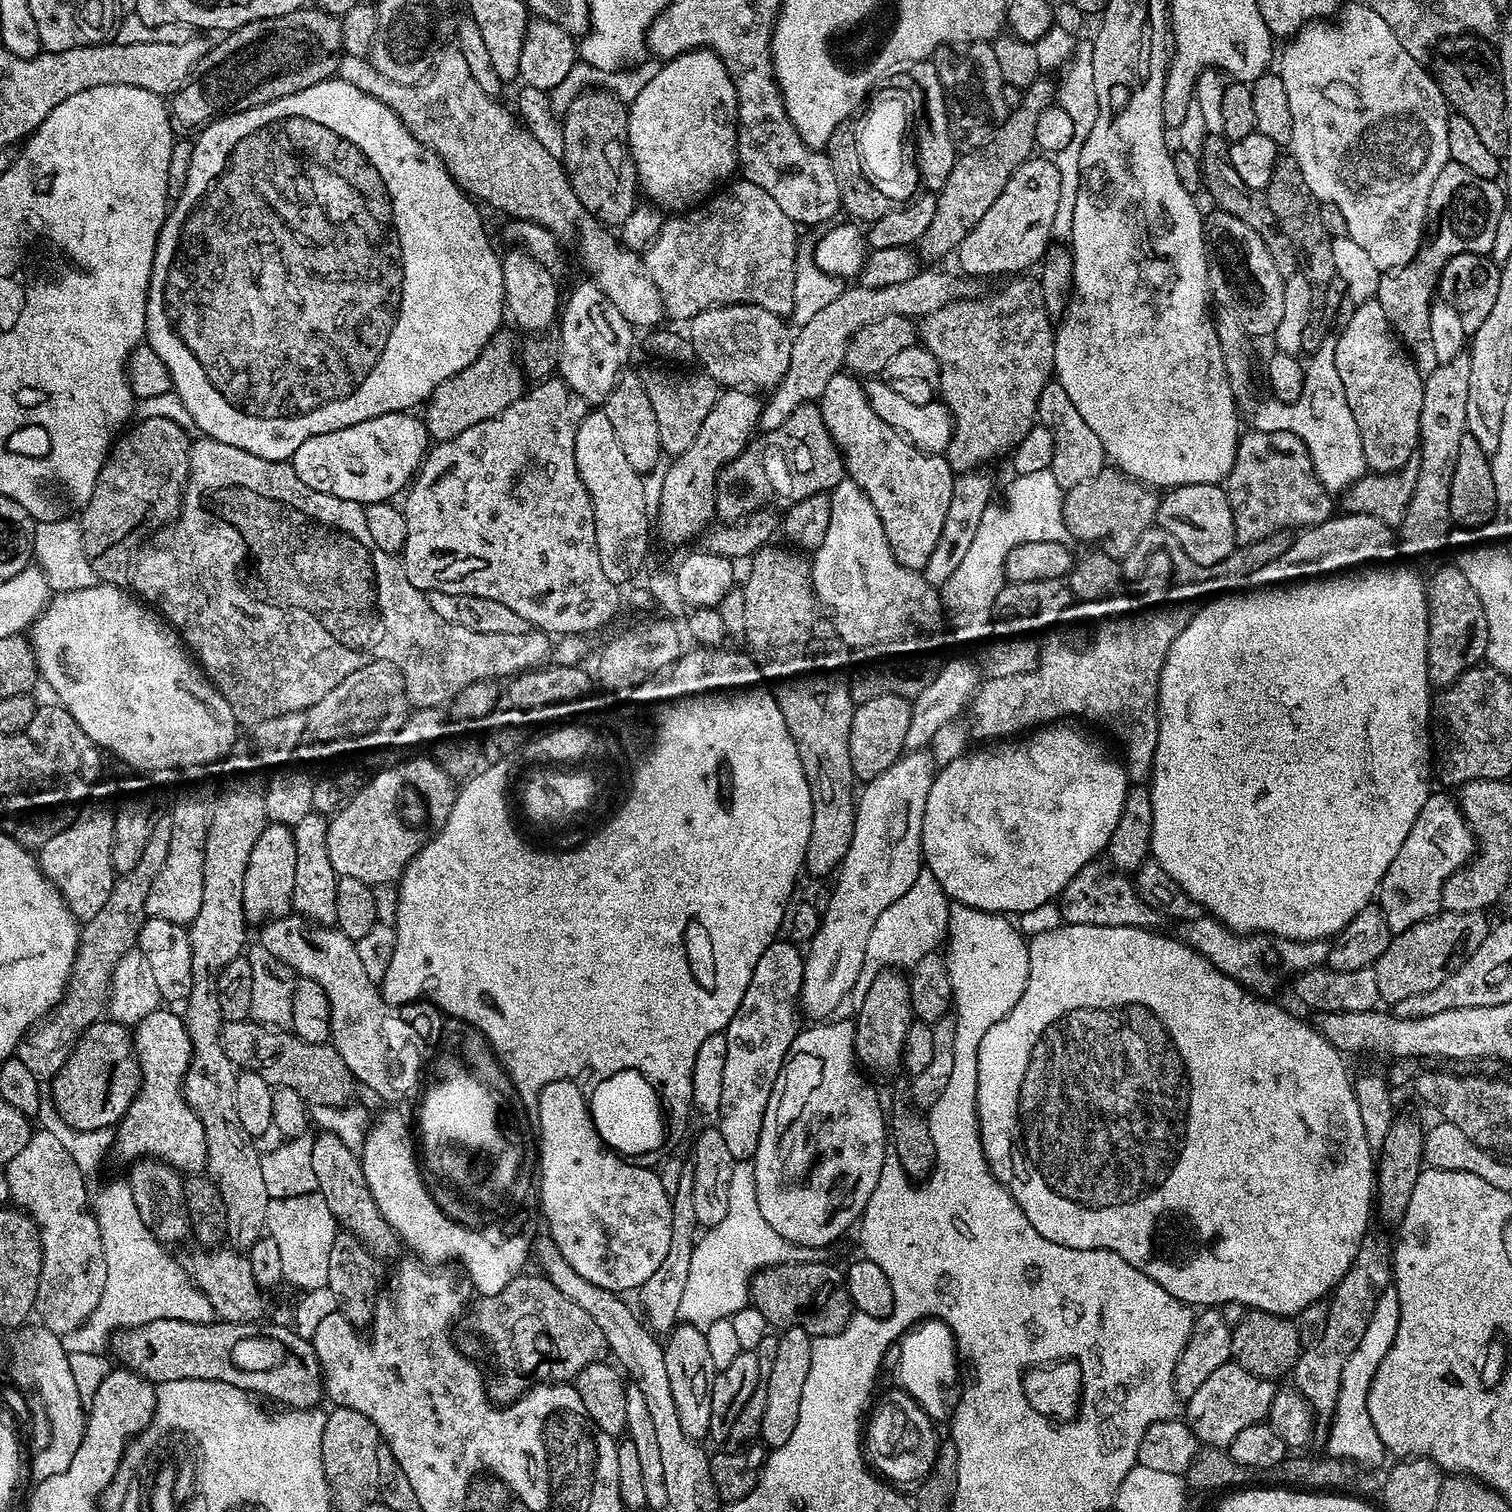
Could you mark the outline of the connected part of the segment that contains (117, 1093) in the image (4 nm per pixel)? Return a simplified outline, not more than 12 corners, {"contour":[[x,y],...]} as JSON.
{"contour":[[97,1022],[50,1081],[67,1126],[102,1131],[133,1101],[129,1029]]}

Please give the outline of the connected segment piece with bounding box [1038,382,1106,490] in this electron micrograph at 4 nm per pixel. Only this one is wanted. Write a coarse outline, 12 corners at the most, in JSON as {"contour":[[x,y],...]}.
{"contour":[[1050,382],[1038,413],[1054,434],[1050,471],[1065,490],[1106,467],[1104,443]]}

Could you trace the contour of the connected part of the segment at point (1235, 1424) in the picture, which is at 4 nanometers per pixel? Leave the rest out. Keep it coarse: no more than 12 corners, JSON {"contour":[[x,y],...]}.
{"contour":[[1241,1364],[1218,1366],[1182,1419],[1209,1449],[1259,1424],[1274,1388]]}

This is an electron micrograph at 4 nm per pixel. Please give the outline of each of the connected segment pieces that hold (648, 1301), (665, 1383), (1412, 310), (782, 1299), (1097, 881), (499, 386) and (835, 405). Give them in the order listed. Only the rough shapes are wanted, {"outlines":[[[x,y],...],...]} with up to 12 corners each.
{"outlines":[[[694,1184],[672,1192],[666,1257],[638,1290],[647,1325],[673,1329],[698,1220]],[[565,1260],[559,1290],[636,1372],[656,1434],[676,1432],[664,1347],[617,1293]],[[1450,162],[1426,242],[1381,271],[1375,300],[1420,375],[1440,365],[1428,317],[1440,272],[1491,253],[1504,189]],[[763,1268],[751,1303],[769,1325],[833,1336],[854,1309],[843,1271]],[[1087,864],[1058,897],[1064,924],[1152,926],[1131,879]],[[513,334],[435,388],[429,437],[450,441],[526,392]],[[855,375],[818,401],[894,558],[923,570],[954,473],[874,414]]]}

